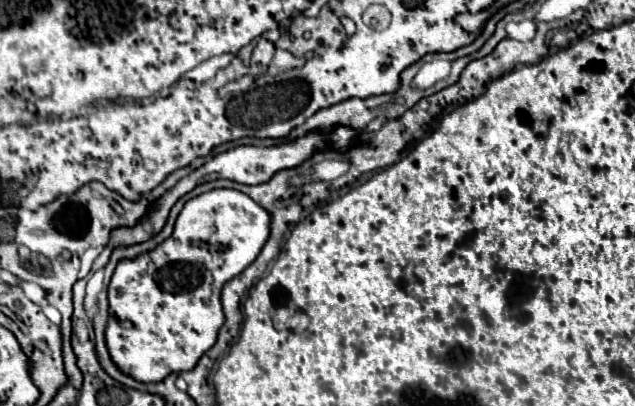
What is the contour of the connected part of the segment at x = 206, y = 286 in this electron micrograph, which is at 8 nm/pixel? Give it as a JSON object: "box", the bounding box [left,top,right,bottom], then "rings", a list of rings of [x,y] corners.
{"box":[106,190,270,382],"rings":[[[212,190],[184,204],[168,240],[148,254],[122,260],[108,286],[110,318],[106,326],[106,346],[118,368],[138,382],[160,382],[170,372],[192,370],[200,356],[216,344],[218,330],[224,326],[220,302],[224,284],[256,260],[270,236],[270,222],[268,210],[260,208],[250,196],[238,190]]]}

